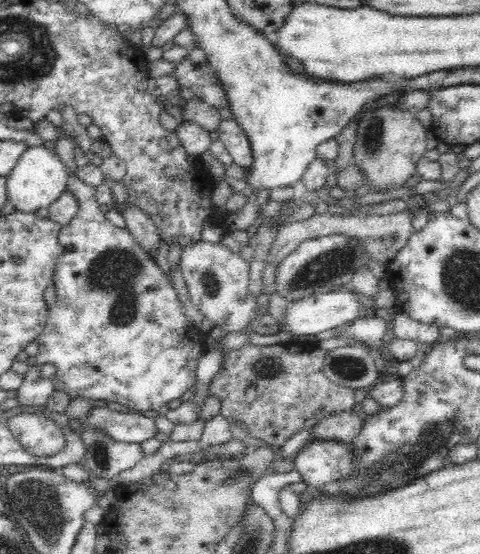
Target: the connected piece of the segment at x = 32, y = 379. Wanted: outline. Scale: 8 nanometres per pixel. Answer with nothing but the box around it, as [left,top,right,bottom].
[17,368,55,406]

